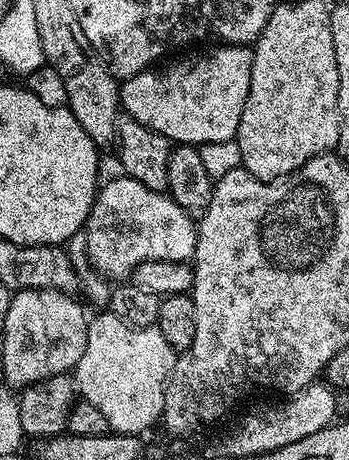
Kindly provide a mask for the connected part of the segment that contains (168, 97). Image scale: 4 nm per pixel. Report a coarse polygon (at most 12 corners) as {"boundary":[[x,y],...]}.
{"boundary":[[219,44],[121,82],[125,116],[172,143],[237,138],[251,50]]}

